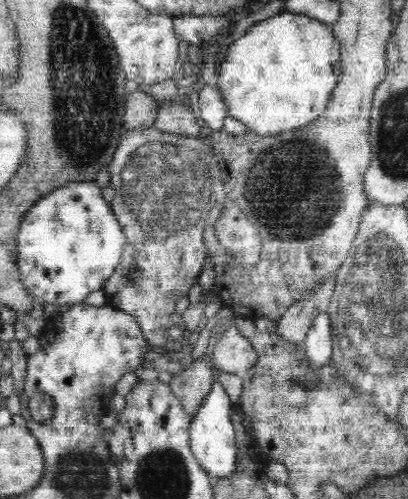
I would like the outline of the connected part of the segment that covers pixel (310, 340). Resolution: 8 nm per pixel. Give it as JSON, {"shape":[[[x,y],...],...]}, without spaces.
{"shape":[[[325,311],[317,313],[315,320],[312,321],[311,329],[306,335],[304,345],[306,356],[314,369],[327,365],[327,361],[333,358],[333,343],[334,337],[332,336],[329,314]]]}

